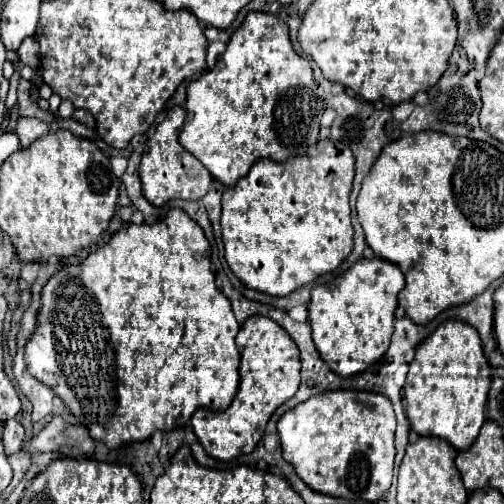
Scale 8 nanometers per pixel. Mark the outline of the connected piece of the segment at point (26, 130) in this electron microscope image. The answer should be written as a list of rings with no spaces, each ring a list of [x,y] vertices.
[[[18,118],[18,124],[16,124],[16,130],[14,132],[18,134],[22,148],[26,148],[36,138],[48,134],[50,132],[50,126],[44,124],[42,120],[38,120],[38,118]]]

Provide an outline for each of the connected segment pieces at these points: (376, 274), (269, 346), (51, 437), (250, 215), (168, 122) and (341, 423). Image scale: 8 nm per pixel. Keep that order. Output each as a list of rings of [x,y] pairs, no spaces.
[[[360,258],[350,270],[340,274],[330,284],[316,286],[312,290],[312,300],[308,304],[308,322],[312,326],[314,344],[322,356],[322,360],[340,376],[354,376],[364,372],[382,354],[388,350],[390,336],[394,334],[394,310],[396,310],[396,296],[404,288],[404,274],[398,266],[392,266],[380,258]]]
[[[250,316],[238,336],[236,346],[240,352],[240,386],[232,404],[218,412],[200,408],[192,414],[190,424],[208,456],[218,460],[232,460],[250,454],[264,436],[266,424],[274,410],[292,398],[300,384],[300,352],[290,334],[266,316]]]
[[[54,416],[38,436],[24,443],[22,450],[31,454],[58,450],[66,456],[92,456],[94,448],[96,442],[86,426],[72,426],[60,416]]]
[[[318,140],[316,146],[310,146],[306,150],[306,154],[296,156],[296,158],[288,158],[288,162],[272,162],[268,158],[258,160],[250,172],[234,186],[234,188],[226,188],[224,196],[222,196],[222,242],[226,248],[226,262],[232,268],[232,272],[248,286],[272,296],[288,296],[290,292],[302,288],[304,284],[316,280],[318,276],[332,272],[340,266],[340,262],[352,252],[352,224],[350,224],[350,206],[348,206],[348,196],[352,190],[352,180],[354,180],[354,154],[348,146],[344,146],[342,142],[332,142],[332,140]]]
[[[182,106],[170,108],[166,112],[166,118],[156,126],[154,134],[146,142],[146,150],[142,154],[142,164],[140,164],[140,180],[146,200],[154,206],[164,206],[172,198],[200,200],[212,184],[212,176],[206,170],[206,166],[200,164],[200,160],[196,160],[192,154],[188,154],[178,142],[184,118],[186,112]]]
[[[332,390],[308,398],[278,420],[284,458],[316,492],[350,500],[380,500],[392,484],[396,416],[384,394]]]

